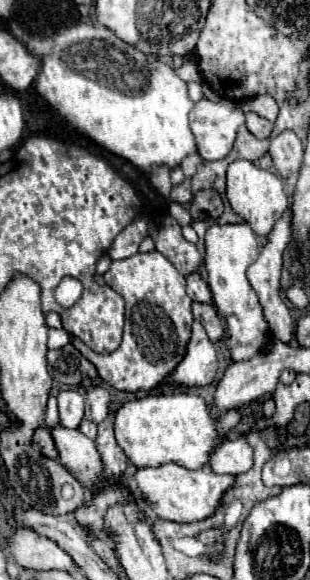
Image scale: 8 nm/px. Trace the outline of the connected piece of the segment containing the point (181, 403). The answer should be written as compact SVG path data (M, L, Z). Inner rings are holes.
M182 392L182 394L148 394L144 398L136 398L136 400L122 404L116 412L114 432L116 432L116 440L118 440L120 448L126 452L126 456L130 458L130 462L136 468L148 468L148 466L156 468L156 466L174 462L188 470L200 470L210 462L210 456L214 454L214 450L226 440L218 432L218 416L212 414L210 404L202 396L186 394L186 392Z

